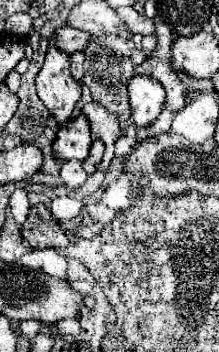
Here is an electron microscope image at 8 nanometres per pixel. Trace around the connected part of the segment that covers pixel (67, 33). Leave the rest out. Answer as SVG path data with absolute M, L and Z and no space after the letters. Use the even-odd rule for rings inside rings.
M67 26L67 28L59 28L55 32L55 40L57 40L57 46L61 50L73 54L73 52L83 52L89 46L91 34L85 34L81 30L77 30L77 28Z

